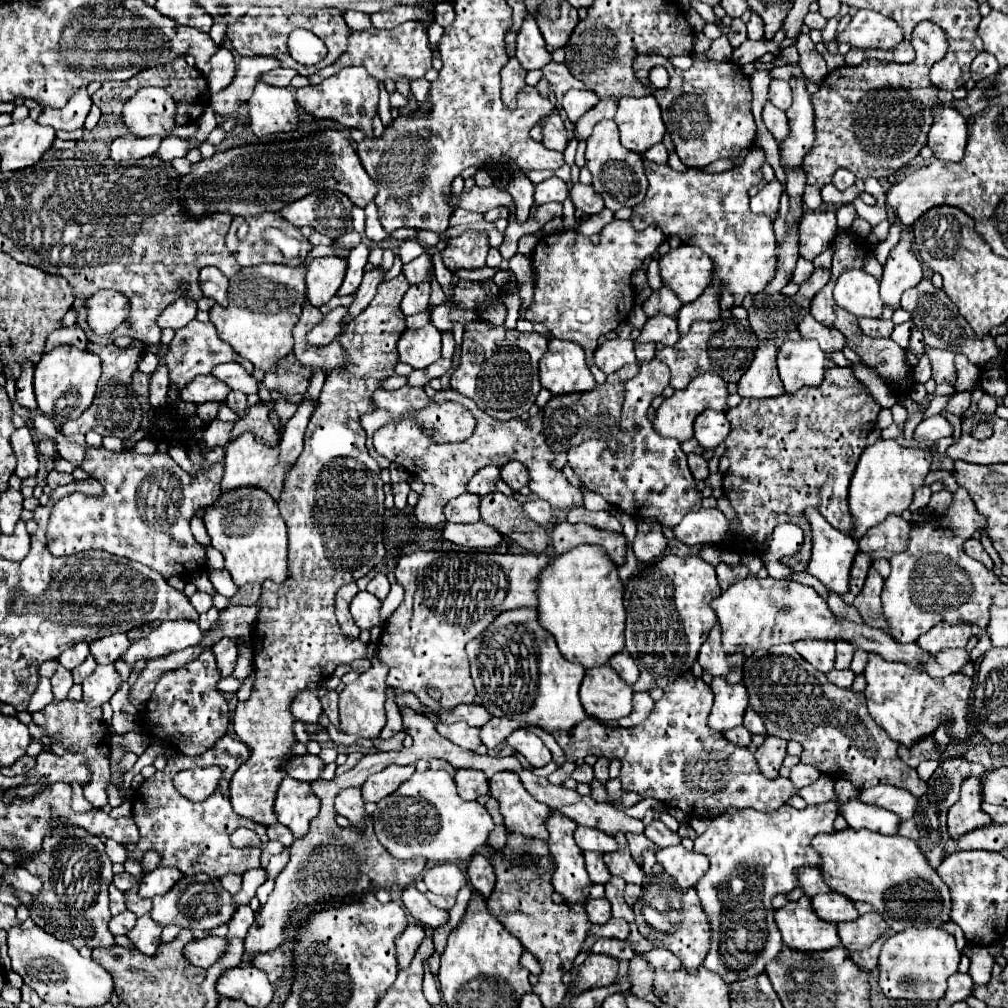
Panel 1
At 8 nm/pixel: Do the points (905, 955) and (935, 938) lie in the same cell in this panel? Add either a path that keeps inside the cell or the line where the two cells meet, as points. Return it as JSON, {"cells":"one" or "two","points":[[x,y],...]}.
{"cells":"one","points":[[920,948]]}

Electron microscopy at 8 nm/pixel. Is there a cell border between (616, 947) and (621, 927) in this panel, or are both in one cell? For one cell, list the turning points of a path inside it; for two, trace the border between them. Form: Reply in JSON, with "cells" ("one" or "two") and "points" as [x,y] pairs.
{"cells":"two","points":[[590,952],[590,948],[595,944],[595,941],[597,941],[597,939],[615,938],[628,941]]}

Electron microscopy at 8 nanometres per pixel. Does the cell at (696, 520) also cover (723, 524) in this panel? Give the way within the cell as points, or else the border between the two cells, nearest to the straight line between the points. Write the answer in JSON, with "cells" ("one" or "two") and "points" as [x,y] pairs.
{"cells":"one","points":[[710,521]]}

